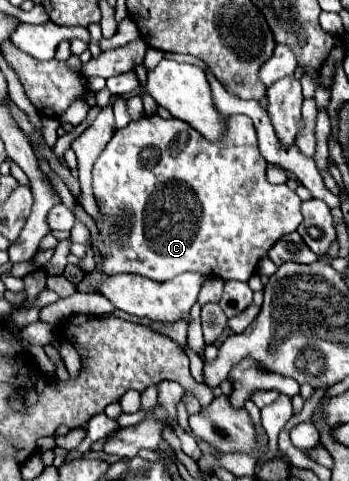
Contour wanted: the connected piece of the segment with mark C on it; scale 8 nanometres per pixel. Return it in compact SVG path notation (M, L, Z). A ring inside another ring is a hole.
M145 115L139 121L131 121L121 131L115 131L115 135L111 137L111 141L107 143L107 147L103 149L103 153L99 155L99 159L93 165L93 195L95 195L95 201L101 209L101 219L97 221L101 237L99 237L97 247L101 249L101 255L105 257L105 261L103 261L105 273L109 273L109 275L135 273L135 275L143 275L147 279L163 283L163 281L169 281L169 279L173 279L173 277L177 277L185 271L197 271L197 273L221 277L221 279L249 281L249 277L256 272L261 257L267 255L269 247L273 247L273 243L277 243L277 239L281 239L283 235L297 231L299 223L303 221L301 199L287 185L271 185L267 181L267 175L265 175L267 163L257 149L257 133L255 133L251 119L245 117L245 115L233 115L233 117L227 119L225 125L227 125L225 133L215 143L207 141L199 131L195 131L185 121L175 119L175 117L163 119L159 115Z

